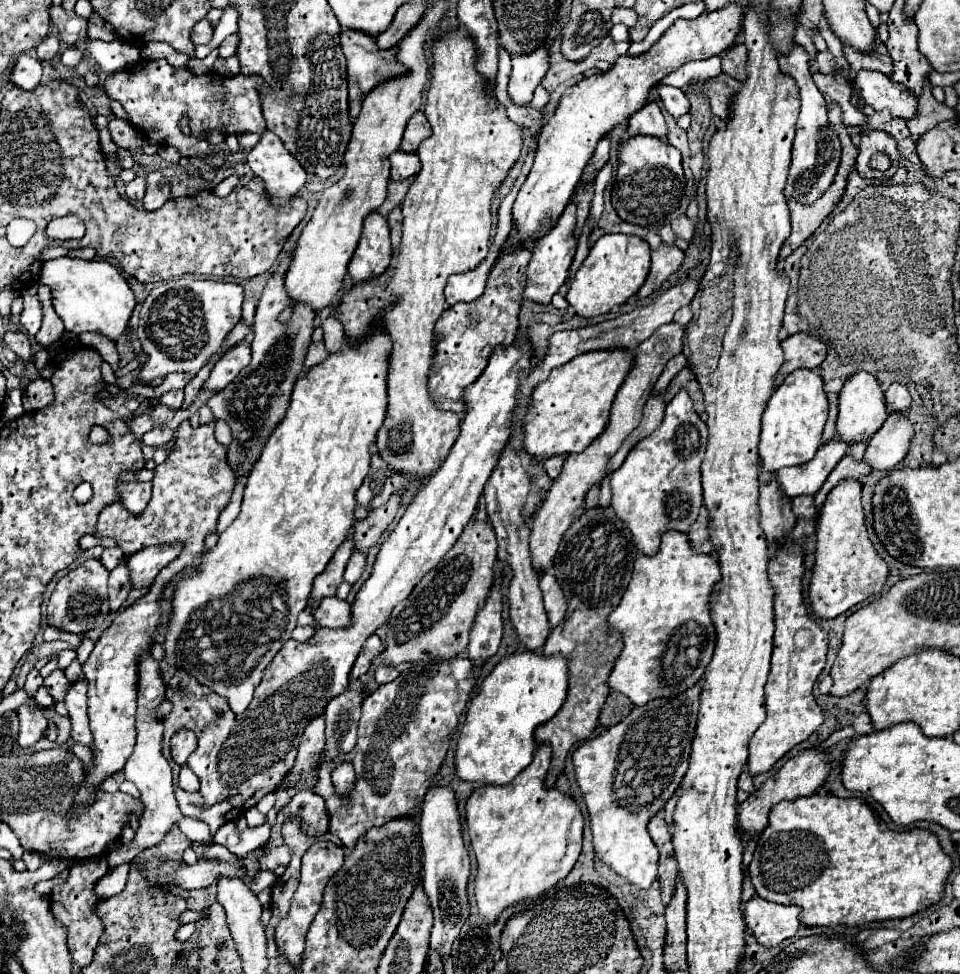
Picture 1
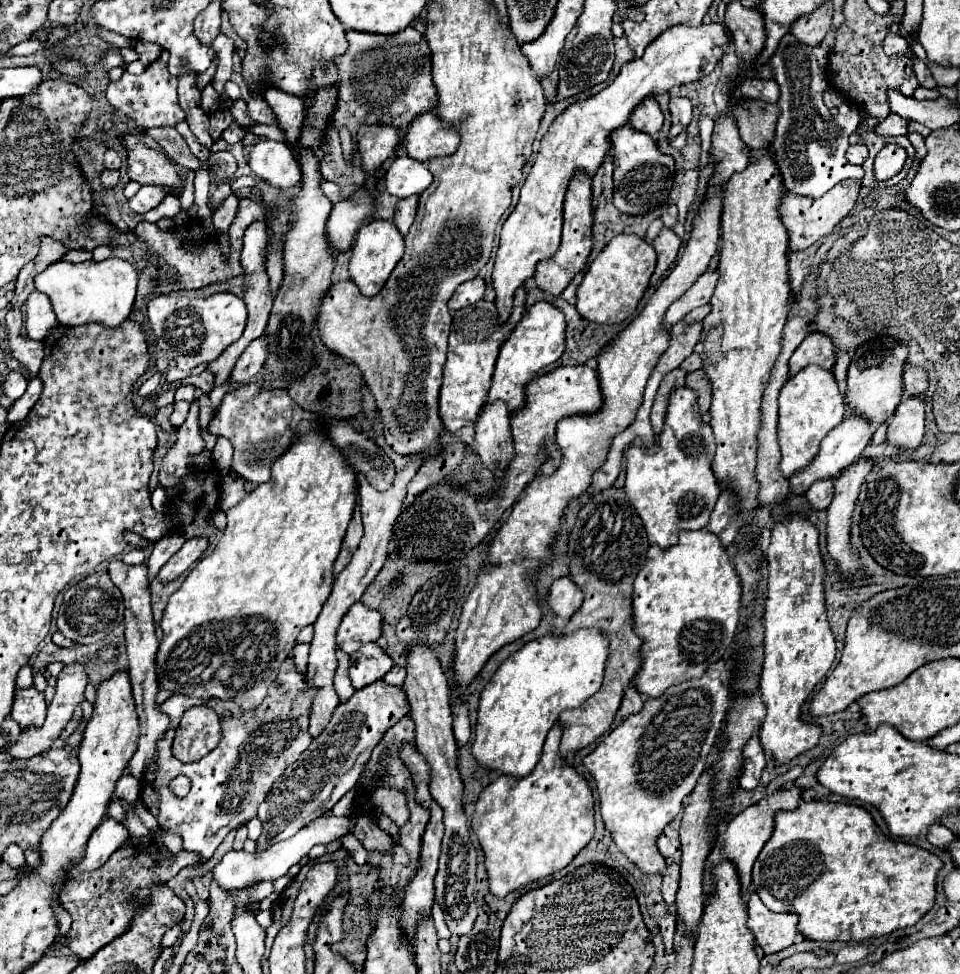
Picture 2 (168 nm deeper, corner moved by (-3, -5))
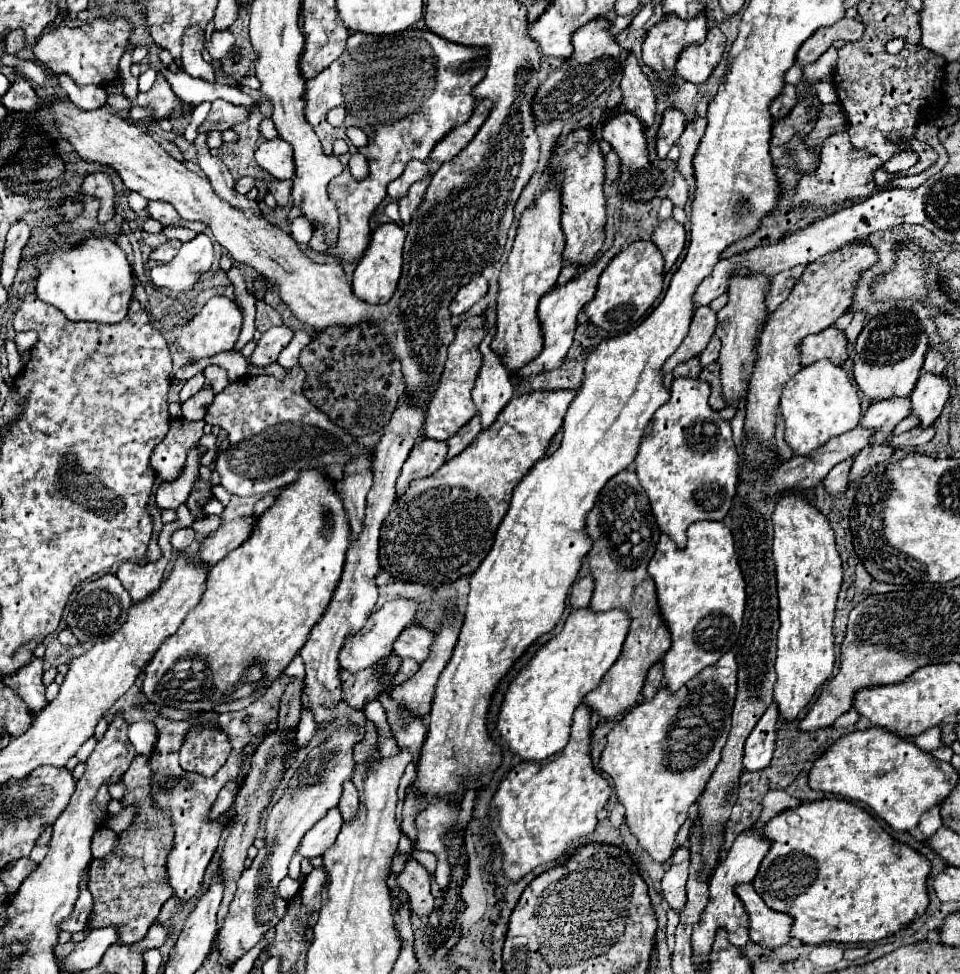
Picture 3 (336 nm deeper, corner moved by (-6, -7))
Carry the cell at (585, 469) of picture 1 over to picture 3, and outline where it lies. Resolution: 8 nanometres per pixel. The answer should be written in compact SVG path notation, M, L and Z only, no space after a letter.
M697 307L687 337L683 339L679 349L671 355L671 359L667 359L667 363L663 365L663 373L673 371L679 363L691 357L697 357L707 347L715 327L717 327L717 313L711 307Z

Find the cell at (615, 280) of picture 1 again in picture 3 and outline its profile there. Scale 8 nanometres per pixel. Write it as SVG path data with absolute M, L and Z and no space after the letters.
M633 241L623 247L601 273L595 299L583 309L589 321L611 333L627 333L635 329L663 291L663 267L665 261L661 251L651 241Z

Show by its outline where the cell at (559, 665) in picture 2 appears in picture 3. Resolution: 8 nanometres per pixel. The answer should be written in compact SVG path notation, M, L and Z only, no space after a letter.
M585 607L567 617L561 633L541 647L529 665L513 679L501 705L497 731L515 755L521 759L543 761L569 743L573 711L617 661L629 625L631 615L625 609L595 613Z

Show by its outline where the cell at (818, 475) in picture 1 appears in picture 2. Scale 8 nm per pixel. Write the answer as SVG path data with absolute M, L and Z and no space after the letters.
M848 415L838 427L834 427L834 431L830 431L824 437L824 443L820 443L820 451L818 451L812 467L808 467L808 471L800 471L800 475L794 475L790 479L790 491L794 495L802 495L802 493L808 491L808 487L814 481L820 481L820 479L836 479L838 473L842 473L846 467L850 467L860 457L860 453L864 451L864 447L870 443L874 431L876 431L876 427L872 427L866 419L860 419L856 415Z

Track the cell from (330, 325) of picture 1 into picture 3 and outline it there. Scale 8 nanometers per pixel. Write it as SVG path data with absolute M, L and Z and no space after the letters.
M431 439L419 441L411 449L403 465L401 477L397 481L397 495L403 495L403 491L411 485L411 481L433 475L445 461L447 461L447 443L431 441Z

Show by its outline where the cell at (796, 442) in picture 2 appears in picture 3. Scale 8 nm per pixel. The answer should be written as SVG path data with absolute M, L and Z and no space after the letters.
M829 359L803 367L787 381L781 395L781 413L785 417L785 441L797 455L807 455L825 445L831 437L847 433L859 425L861 399L849 373Z

